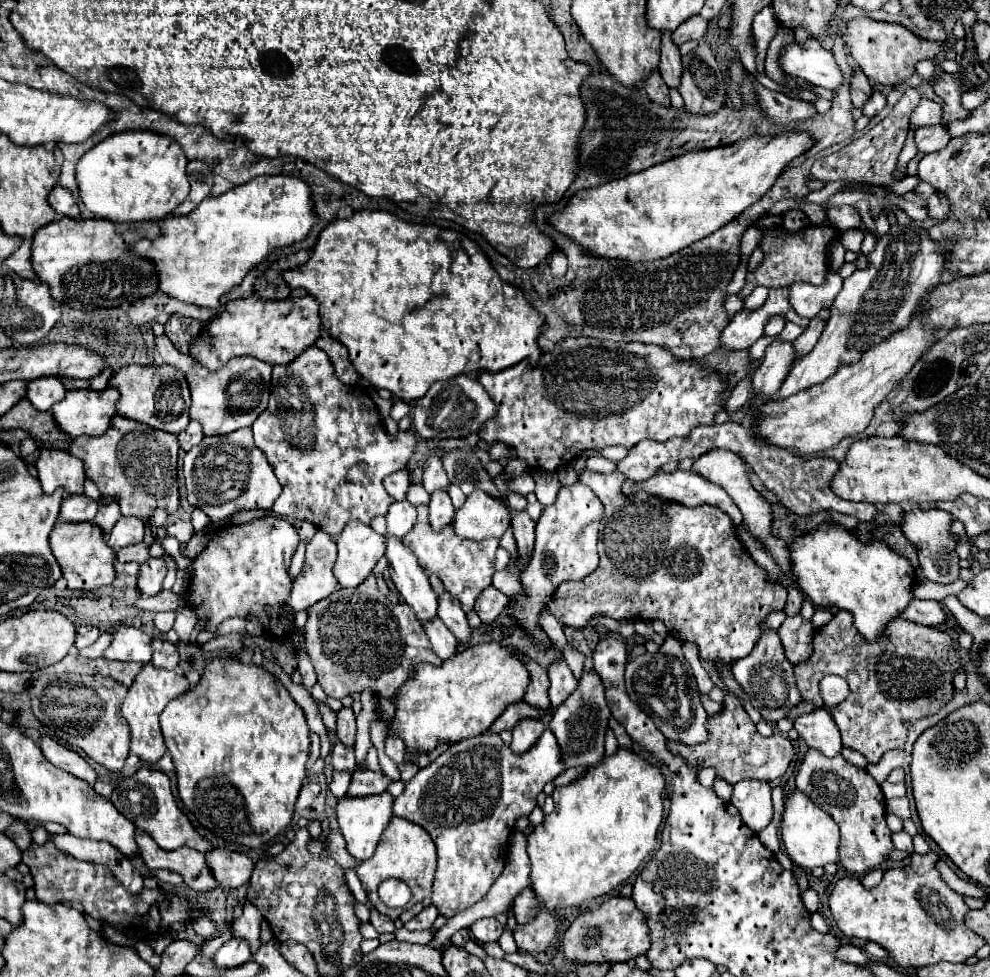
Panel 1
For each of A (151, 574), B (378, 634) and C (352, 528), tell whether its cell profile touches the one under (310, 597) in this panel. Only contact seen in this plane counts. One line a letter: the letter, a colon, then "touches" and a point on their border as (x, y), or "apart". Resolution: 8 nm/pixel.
A: apart
B: touches (322, 599)
C: touches (334, 564)

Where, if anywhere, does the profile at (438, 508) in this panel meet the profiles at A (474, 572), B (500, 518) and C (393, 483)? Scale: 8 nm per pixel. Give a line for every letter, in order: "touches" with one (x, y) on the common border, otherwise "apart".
A: touches (430, 524)
B: touches (454, 516)
C: apart

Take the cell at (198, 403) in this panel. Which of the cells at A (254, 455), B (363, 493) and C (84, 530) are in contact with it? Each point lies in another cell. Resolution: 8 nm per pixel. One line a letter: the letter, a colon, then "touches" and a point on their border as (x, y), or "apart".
A: touches (227, 433)
B: touches (268, 398)
C: apart

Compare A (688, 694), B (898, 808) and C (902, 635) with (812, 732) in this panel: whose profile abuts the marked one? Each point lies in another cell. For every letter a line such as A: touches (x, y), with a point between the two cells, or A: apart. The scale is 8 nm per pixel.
A: apart
B: apart
C: touches (837, 726)

